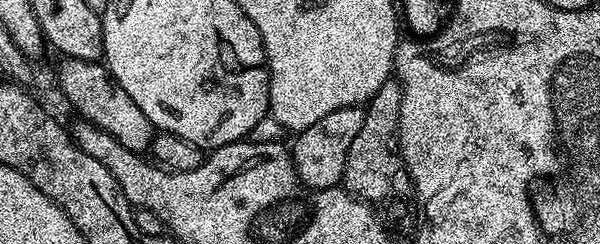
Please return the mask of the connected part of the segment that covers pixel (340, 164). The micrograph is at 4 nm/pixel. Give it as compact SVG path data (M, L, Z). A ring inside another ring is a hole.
M339 108L334 114L326 114L326 118L318 118L314 126L295 133L293 144L290 144L294 176L300 180L305 189L334 188L343 181L346 170L346 154L350 154L350 142L362 130L364 108Z

